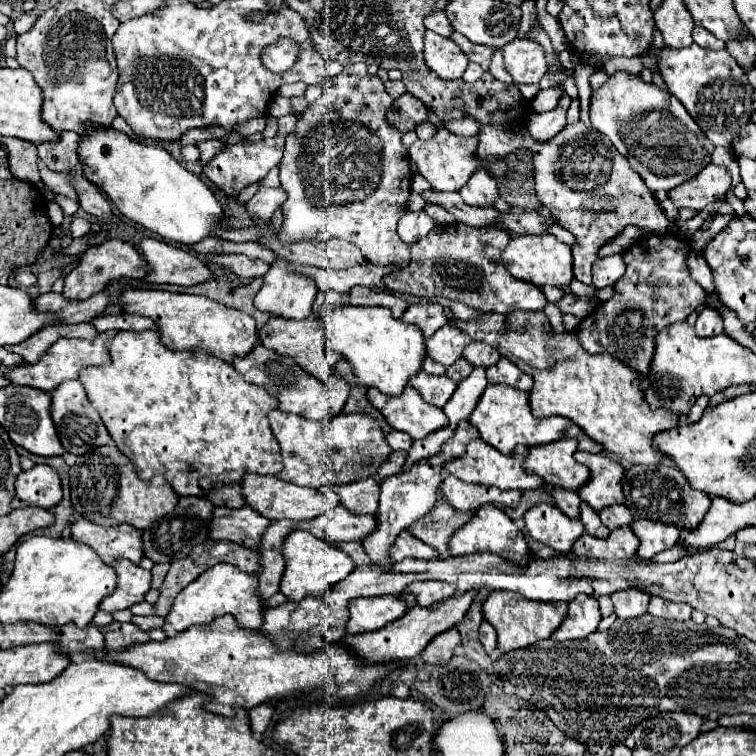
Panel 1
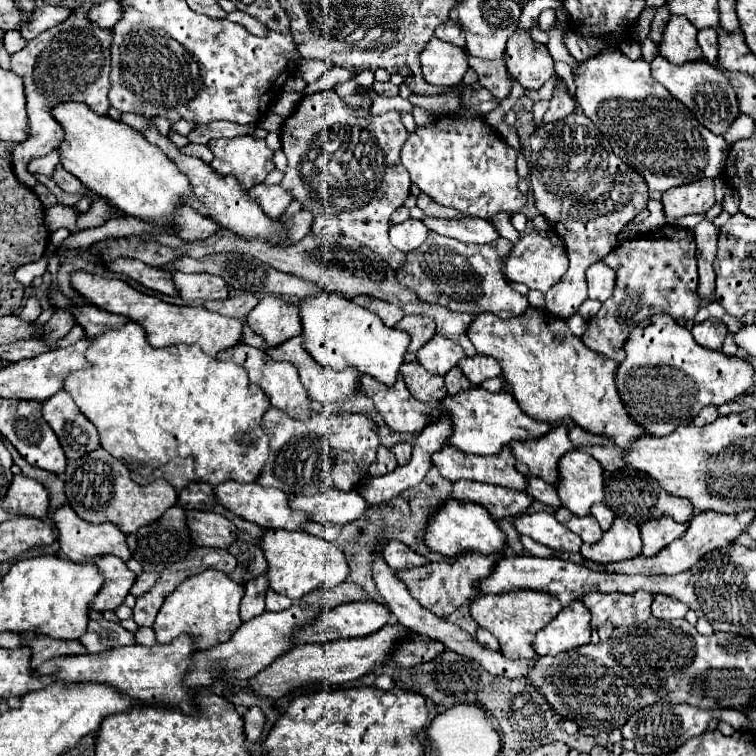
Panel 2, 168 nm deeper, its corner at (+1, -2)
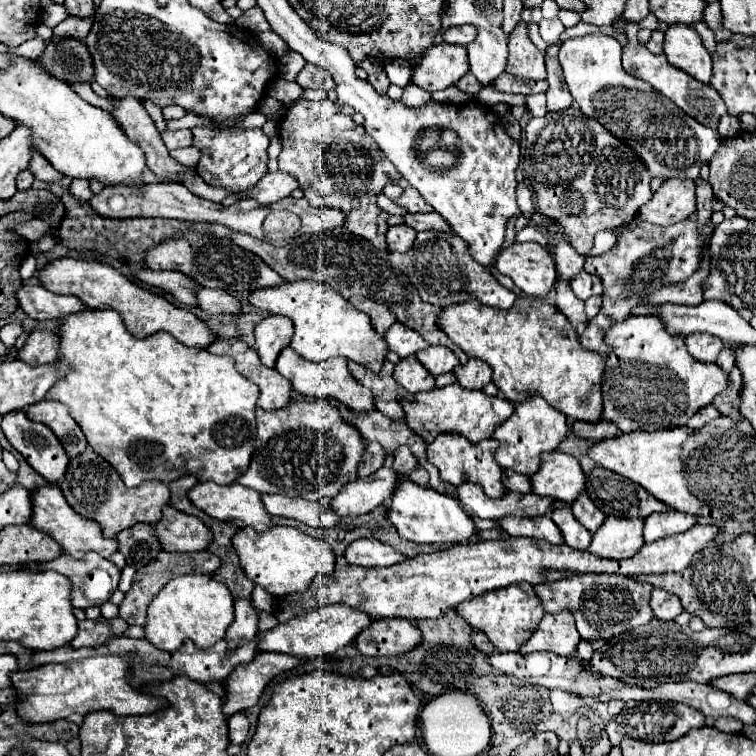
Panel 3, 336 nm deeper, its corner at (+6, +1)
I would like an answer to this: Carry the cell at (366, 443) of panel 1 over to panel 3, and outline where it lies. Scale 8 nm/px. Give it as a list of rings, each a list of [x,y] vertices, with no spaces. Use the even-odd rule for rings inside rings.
[[[300,400],[272,412],[256,408],[256,424],[258,434],[252,462],[246,474],[238,478],[238,484],[260,494],[322,500],[336,496],[346,484],[358,478],[356,468],[362,460],[364,440],[354,426],[342,420],[340,410],[326,400]]]

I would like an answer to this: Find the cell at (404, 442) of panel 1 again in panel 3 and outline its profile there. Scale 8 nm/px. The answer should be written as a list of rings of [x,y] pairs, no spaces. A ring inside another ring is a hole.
[[[406,446],[398,448],[398,452],[394,452],[394,470],[398,474],[402,474],[402,476],[410,474],[416,468],[416,464],[418,464],[416,458],[412,456],[412,452]]]

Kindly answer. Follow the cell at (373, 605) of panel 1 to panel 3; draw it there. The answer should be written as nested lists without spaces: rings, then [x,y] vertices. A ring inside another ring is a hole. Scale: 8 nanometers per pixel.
[[[346,604],[338,606],[322,606],[318,610],[306,612],[302,616],[294,616],[292,620],[274,626],[272,630],[266,630],[262,634],[262,640],[258,648],[262,652],[286,652],[294,654],[298,658],[318,658],[318,656],[332,656],[344,646],[350,646],[354,642],[354,636],[362,632],[372,622],[366,612],[358,612],[356,608],[346,608]]]

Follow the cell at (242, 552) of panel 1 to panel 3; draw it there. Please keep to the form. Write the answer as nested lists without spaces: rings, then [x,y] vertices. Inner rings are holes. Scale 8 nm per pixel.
[[[208,550],[204,552],[160,552],[158,558],[154,562],[150,562],[148,566],[140,568],[134,584],[130,588],[130,592],[126,594],[126,598],[120,604],[120,618],[124,618],[128,624],[138,624],[144,626],[146,624],[146,610],[152,602],[152,598],[174,578],[180,574],[190,574],[190,572],[200,572],[200,574],[212,574],[216,568],[220,566],[220,558]]]

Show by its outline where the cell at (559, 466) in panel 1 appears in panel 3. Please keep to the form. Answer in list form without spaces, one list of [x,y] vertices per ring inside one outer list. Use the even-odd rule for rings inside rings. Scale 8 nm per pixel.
[[[534,394],[530,400],[514,404],[514,414],[494,430],[492,438],[500,442],[496,450],[496,462],[502,468],[514,470],[524,476],[532,476],[540,468],[540,456],[544,452],[556,450],[558,444],[566,438],[568,430],[570,430],[568,418],[562,416],[562,412],[556,412],[554,408],[550,408],[550,404],[542,400],[542,396]]]

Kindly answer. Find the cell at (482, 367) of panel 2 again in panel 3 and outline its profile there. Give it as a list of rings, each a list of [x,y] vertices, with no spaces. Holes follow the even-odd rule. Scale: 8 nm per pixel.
[[[470,358],[464,366],[454,368],[454,374],[458,382],[470,390],[482,390],[492,380],[492,368],[478,358]]]

